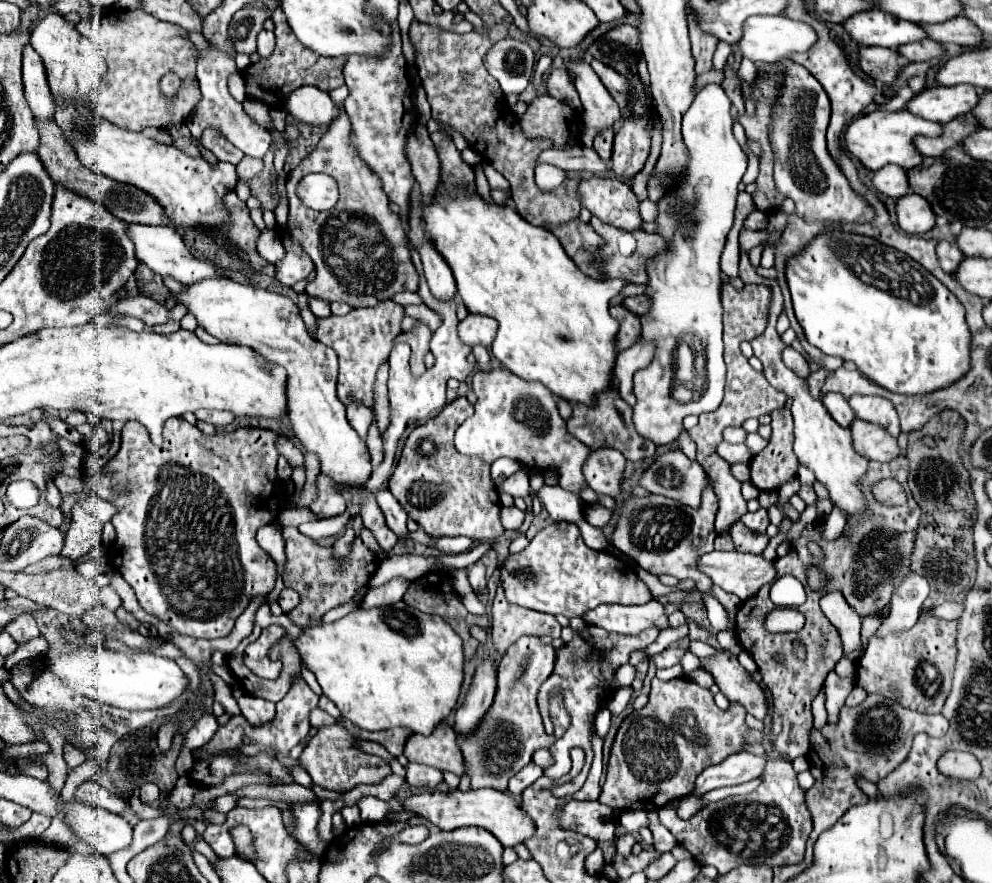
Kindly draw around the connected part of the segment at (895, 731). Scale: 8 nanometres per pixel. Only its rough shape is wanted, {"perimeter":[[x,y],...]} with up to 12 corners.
{"perimeter":[[868,694],[810,730],[812,814],[834,826],[942,714]]}

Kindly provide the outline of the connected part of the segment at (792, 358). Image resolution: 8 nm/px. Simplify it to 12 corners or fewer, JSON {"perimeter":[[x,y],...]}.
{"perimeter":[[792,346],[782,352],[784,362],[796,376],[810,374],[806,358]]}

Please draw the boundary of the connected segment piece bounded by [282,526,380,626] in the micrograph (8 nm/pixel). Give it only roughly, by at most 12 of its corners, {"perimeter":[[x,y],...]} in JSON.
{"perimeter":[[282,526],[284,586],[296,626],[362,604],[380,560],[360,538],[348,556]]}

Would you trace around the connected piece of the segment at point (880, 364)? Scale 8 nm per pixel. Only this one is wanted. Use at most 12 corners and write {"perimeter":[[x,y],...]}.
{"perimeter":[[824,230],[788,258],[806,340],[896,394],[970,368],[956,296]]}

